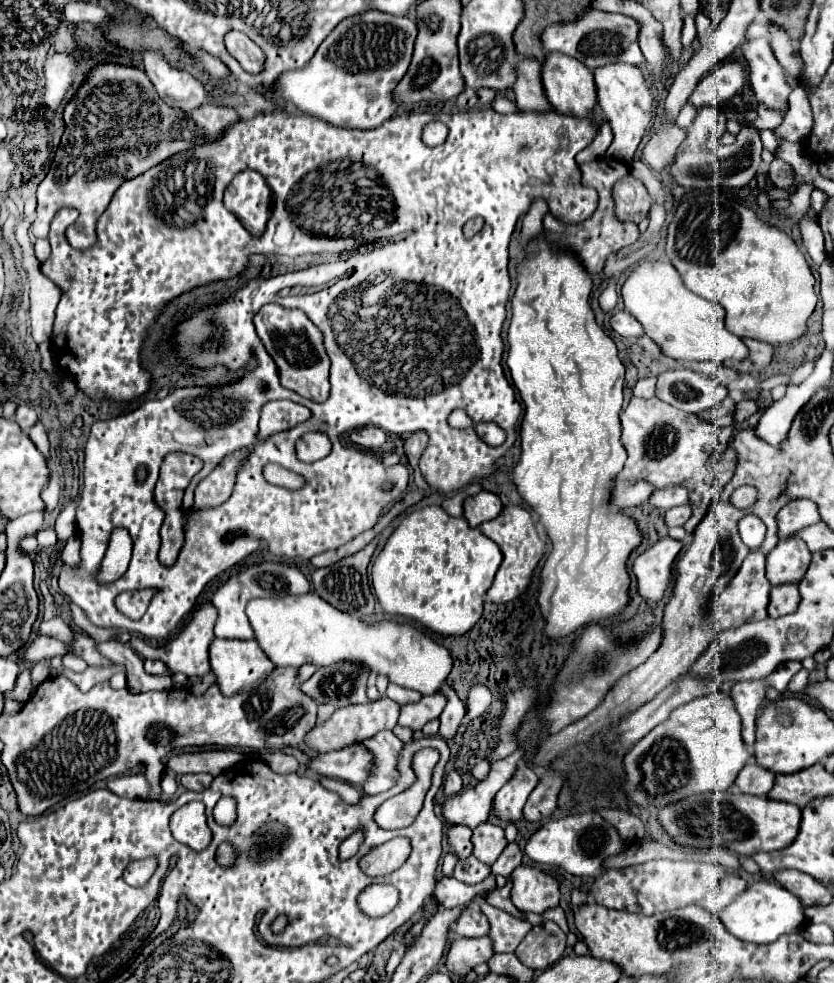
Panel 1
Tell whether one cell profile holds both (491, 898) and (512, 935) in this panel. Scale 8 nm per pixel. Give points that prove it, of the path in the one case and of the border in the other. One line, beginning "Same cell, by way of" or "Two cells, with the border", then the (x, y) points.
Two cells, with the border (483, 901), (487, 902), (489, 905), (492, 905), (493, 907), (502, 909), (503, 911), (506, 911), (507, 913), (514, 915), (515, 917), (523, 917)

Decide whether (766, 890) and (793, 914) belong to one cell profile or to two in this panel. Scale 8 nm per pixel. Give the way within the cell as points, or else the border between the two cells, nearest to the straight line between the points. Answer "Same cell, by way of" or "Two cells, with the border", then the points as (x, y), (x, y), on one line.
Same cell, by way of (780, 901)

